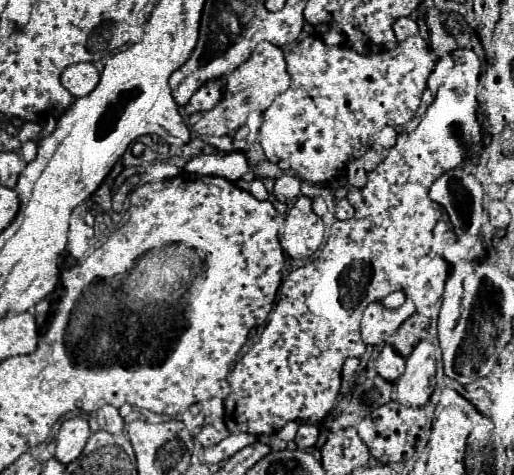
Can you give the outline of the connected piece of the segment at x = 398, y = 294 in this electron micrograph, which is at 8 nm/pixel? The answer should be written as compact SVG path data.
M394 291L394 293L386 295L380 303L382 303L384 307L388 307L388 309L396 309L396 307L400 307L400 305L404 303L404 299L406 299L406 295L404 295L402 291Z

